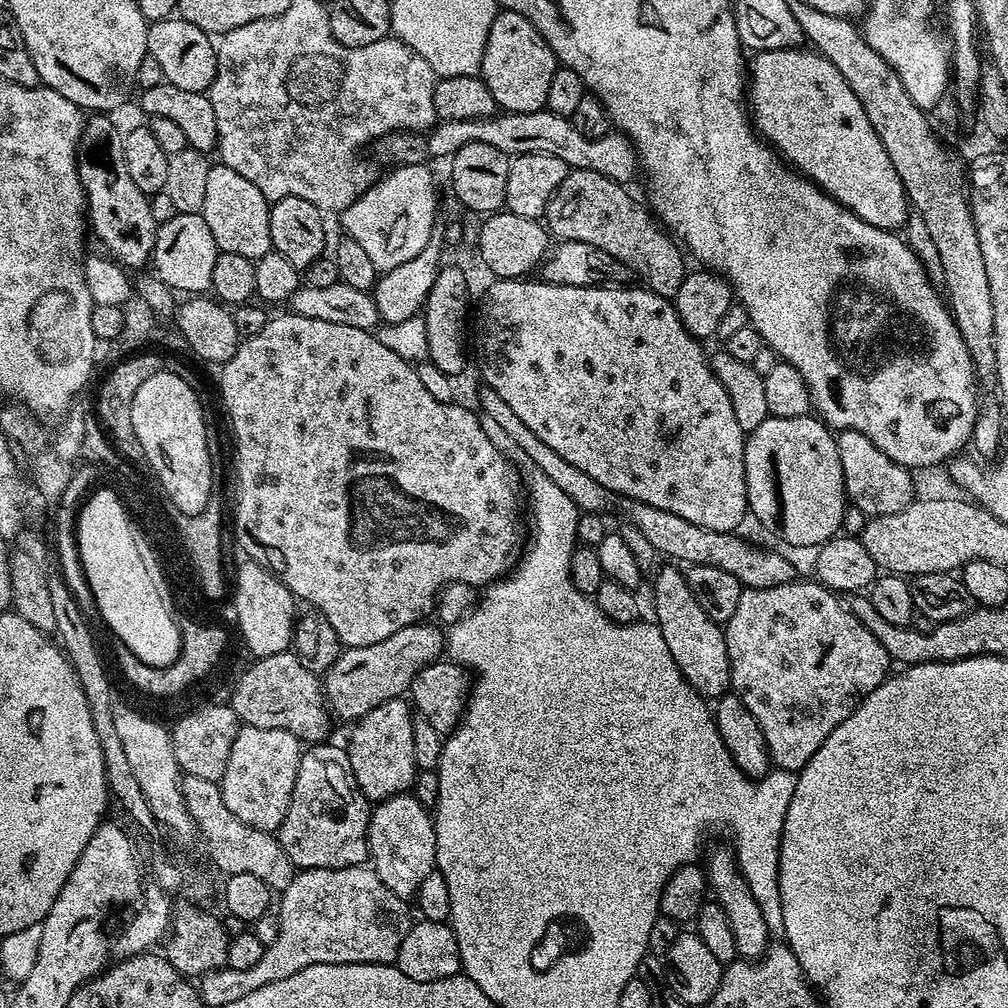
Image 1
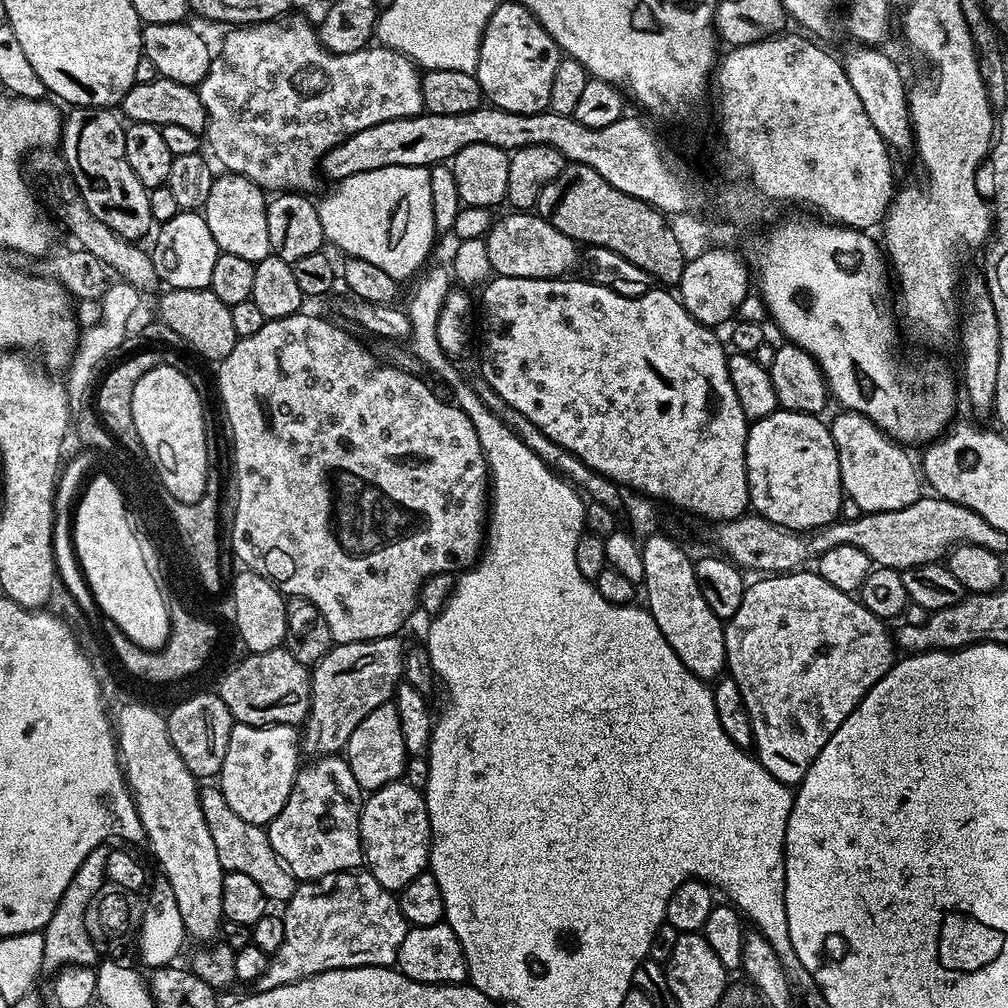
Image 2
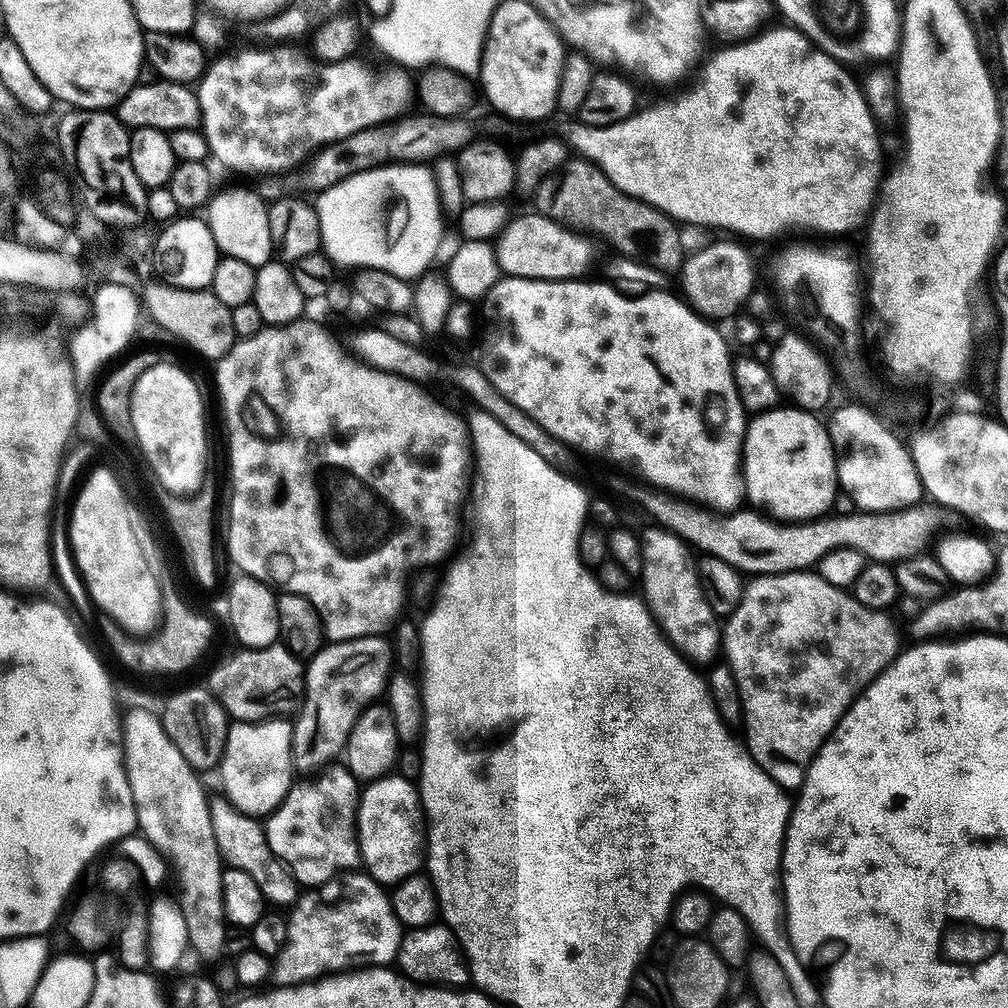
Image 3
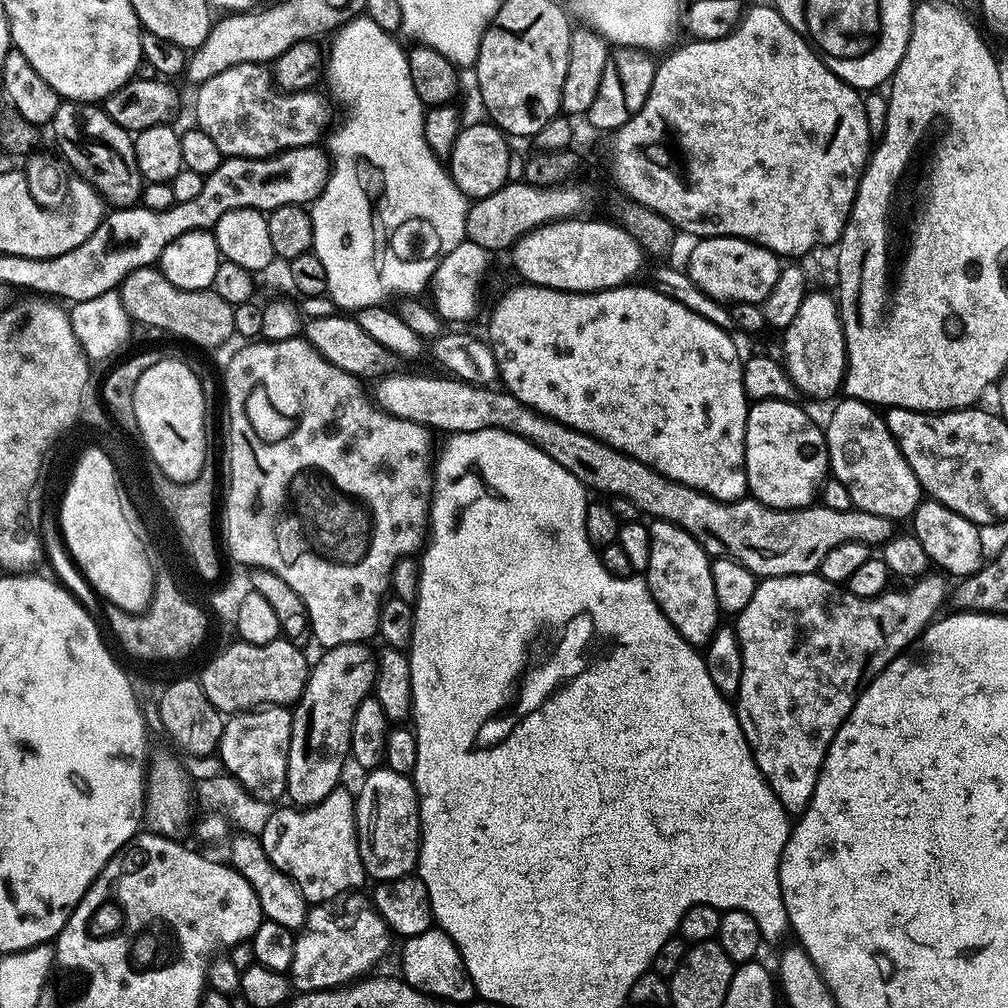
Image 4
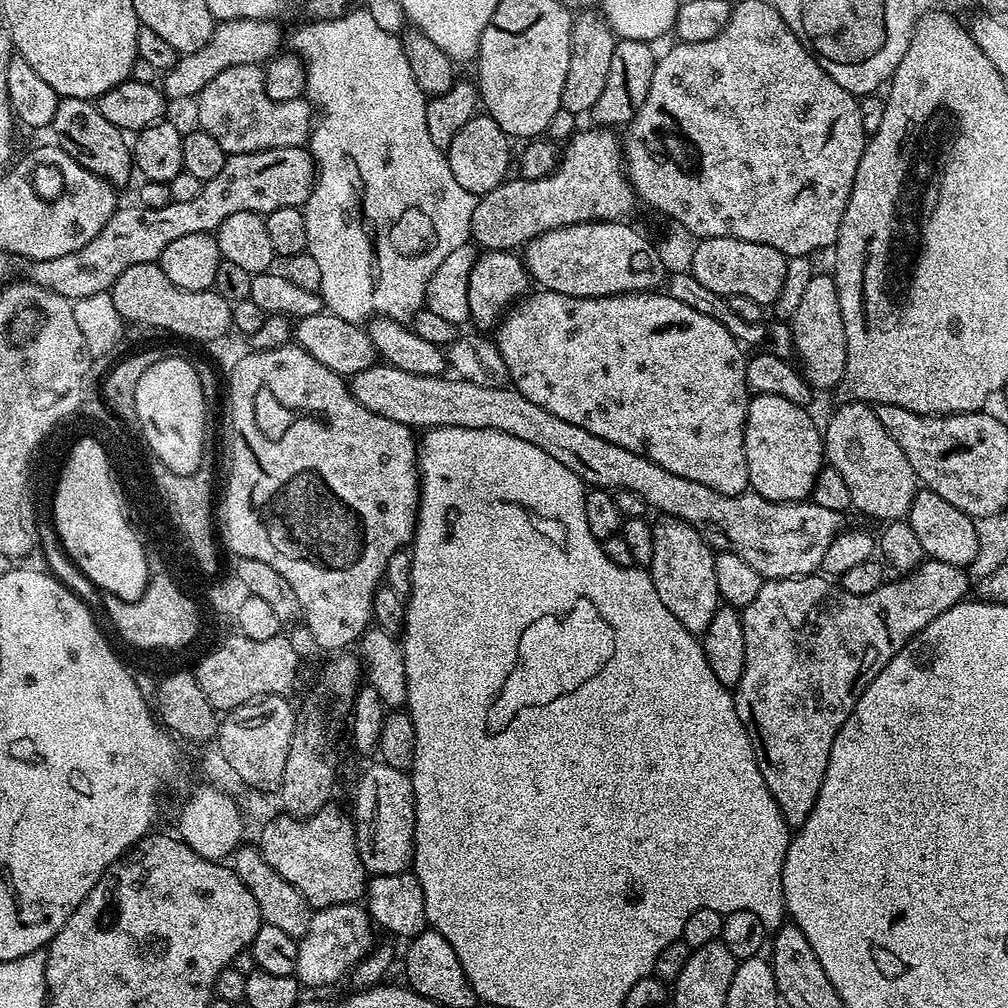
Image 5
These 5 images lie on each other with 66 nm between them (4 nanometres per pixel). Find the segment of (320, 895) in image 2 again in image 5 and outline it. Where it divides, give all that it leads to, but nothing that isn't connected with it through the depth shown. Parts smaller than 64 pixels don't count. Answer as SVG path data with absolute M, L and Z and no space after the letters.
M363 903L335 904L329 908L317 908L308 917L306 934L298 940L298 962L296 963L296 979L305 989L324 988L334 984L372 951L374 925L367 907Z

